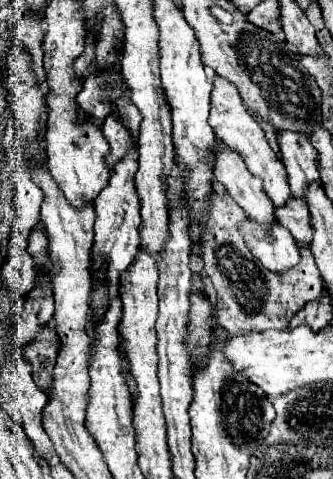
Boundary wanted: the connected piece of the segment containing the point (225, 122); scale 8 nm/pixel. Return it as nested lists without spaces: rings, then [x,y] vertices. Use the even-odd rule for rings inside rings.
[[[214,77],[214,89],[212,89],[212,103],[210,103],[210,119],[208,119],[208,123],[214,129],[214,133],[218,135],[218,139],[222,139],[230,149],[234,149],[234,151],[238,151],[242,155],[242,159],[248,165],[250,173],[254,173],[256,177],[262,179],[264,193],[270,197],[274,207],[284,207],[290,201],[290,197],[292,197],[290,195],[286,167],[282,167],[282,161],[274,155],[274,151],[266,143],[264,131],[260,129],[260,125],[256,123],[252,113],[244,107],[236,87],[230,81],[222,79],[222,77]]]

